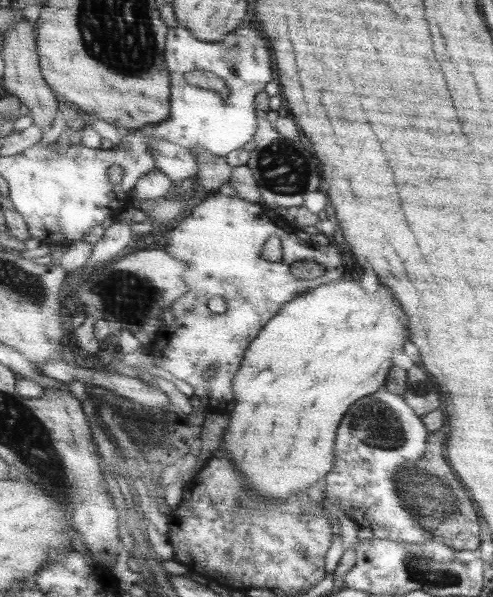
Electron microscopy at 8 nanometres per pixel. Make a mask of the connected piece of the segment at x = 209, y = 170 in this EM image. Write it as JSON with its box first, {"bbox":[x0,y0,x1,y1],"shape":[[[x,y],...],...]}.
{"bbox":[193,149,234,193],"shape":[[[193,149],[193,155],[195,155],[199,162],[197,183],[202,185],[207,193],[216,193],[217,189],[221,189],[223,185],[230,183],[234,167],[228,164],[225,157],[217,157],[208,151],[204,151],[204,149]]]}

